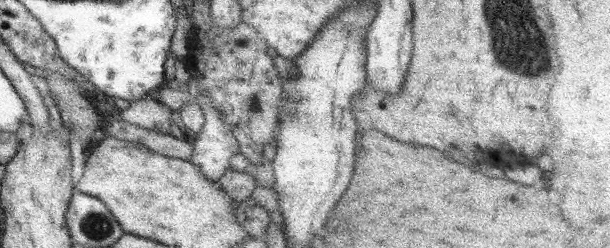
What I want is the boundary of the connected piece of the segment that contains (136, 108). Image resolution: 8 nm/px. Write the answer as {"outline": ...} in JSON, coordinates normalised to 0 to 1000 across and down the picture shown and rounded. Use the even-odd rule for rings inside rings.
{"outline":[[[234,395],[226,407],[213,407],[207,444],[190,452],[202,492],[241,524],[272,532],[280,512],[284,440],[259,399]]]}

